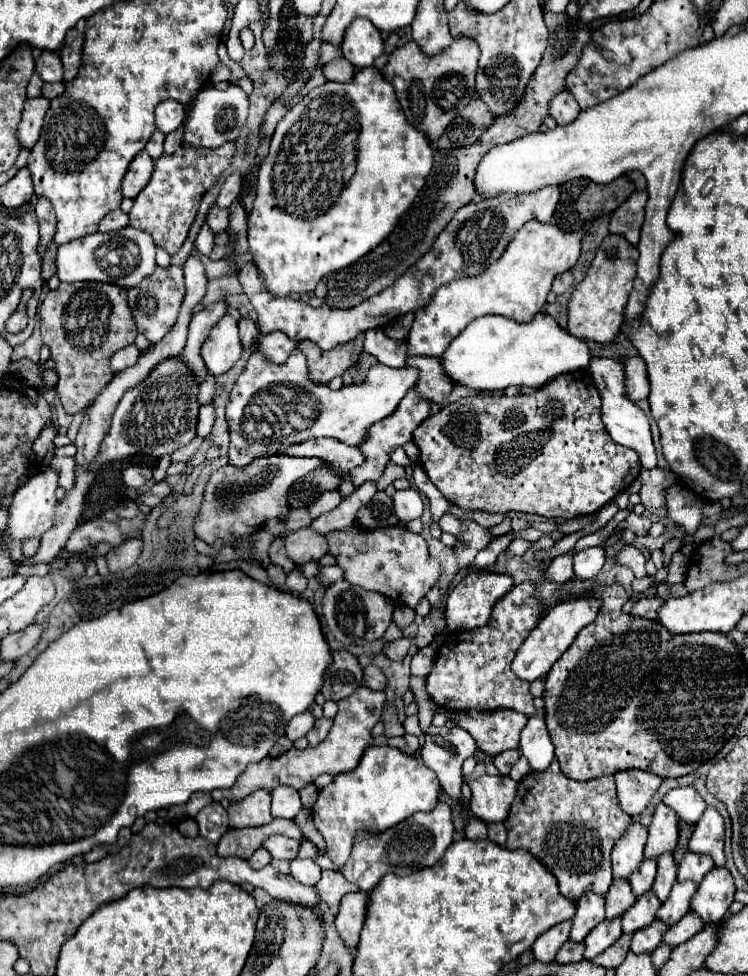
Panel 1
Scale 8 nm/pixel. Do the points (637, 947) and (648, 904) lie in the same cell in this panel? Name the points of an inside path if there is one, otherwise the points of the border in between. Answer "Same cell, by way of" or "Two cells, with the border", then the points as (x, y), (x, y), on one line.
Two cells, with the border (632, 935), (638, 932), (638, 930), (643, 930), (646, 926), (650, 926), (656, 919)

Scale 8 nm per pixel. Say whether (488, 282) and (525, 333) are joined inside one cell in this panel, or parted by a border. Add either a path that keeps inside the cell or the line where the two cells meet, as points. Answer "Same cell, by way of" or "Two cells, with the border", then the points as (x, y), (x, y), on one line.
Two cells, with the border (458, 334), (470, 322), (482, 316), (500, 315), (511, 318), (516, 322), (526, 323), (531, 322), (531, 319), (534, 319), (536, 314), (544, 312)

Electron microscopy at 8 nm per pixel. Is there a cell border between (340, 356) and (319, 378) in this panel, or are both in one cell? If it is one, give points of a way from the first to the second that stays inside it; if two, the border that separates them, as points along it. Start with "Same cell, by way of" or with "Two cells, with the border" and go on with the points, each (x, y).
Same cell, by way of (321, 378)

